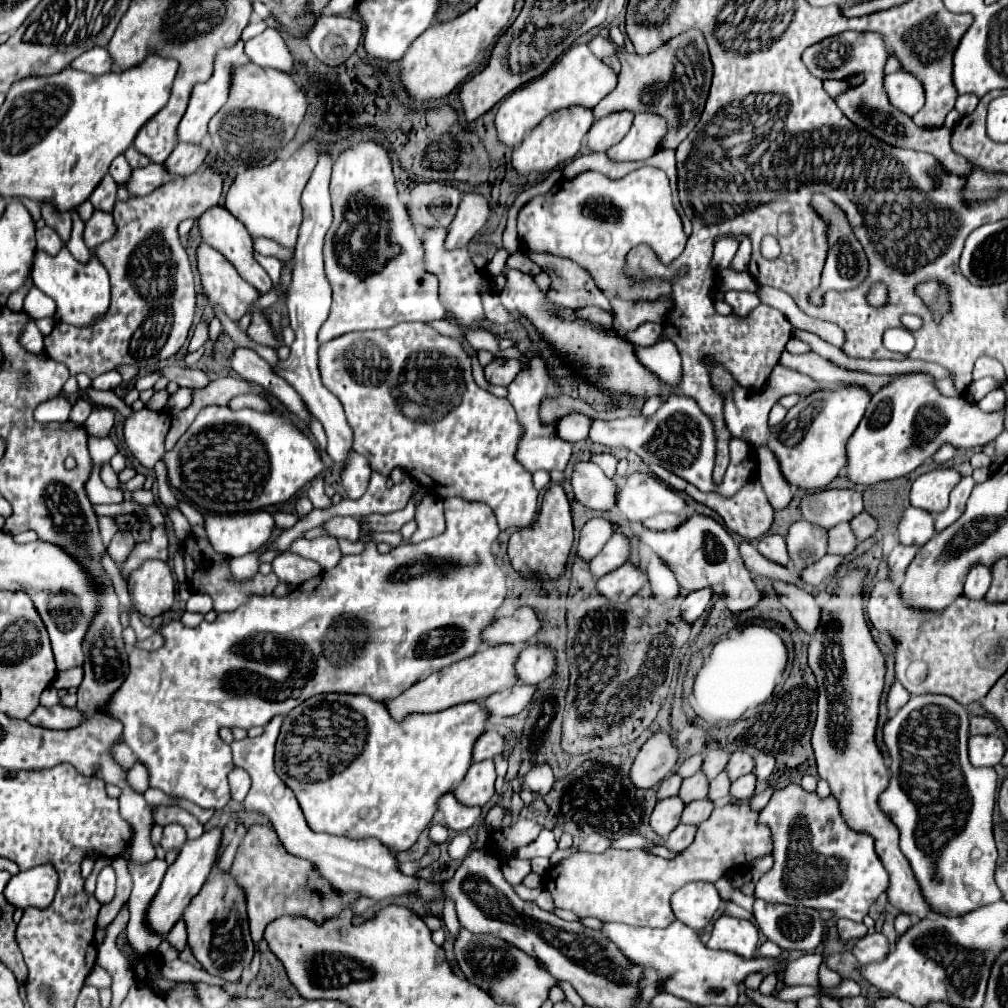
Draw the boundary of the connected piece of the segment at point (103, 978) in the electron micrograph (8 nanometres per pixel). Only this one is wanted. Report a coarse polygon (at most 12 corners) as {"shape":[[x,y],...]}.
{"shape":[[95,965],[85,985],[111,987],[111,977],[103,967]]}

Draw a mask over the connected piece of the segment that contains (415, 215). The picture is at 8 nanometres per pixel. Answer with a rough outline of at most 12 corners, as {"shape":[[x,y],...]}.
{"shape":[[419,183],[407,211],[415,229],[449,227],[461,193]]}

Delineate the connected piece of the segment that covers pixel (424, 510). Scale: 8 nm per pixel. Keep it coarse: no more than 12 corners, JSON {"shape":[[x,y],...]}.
{"shape":[[425,495],[417,507],[417,531],[421,543],[445,531],[443,499]]}

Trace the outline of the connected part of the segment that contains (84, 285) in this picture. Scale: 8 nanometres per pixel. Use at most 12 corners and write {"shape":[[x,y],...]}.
{"shape":[[65,247],[37,251],[35,287],[57,323],[87,327],[109,311],[109,275]]}

